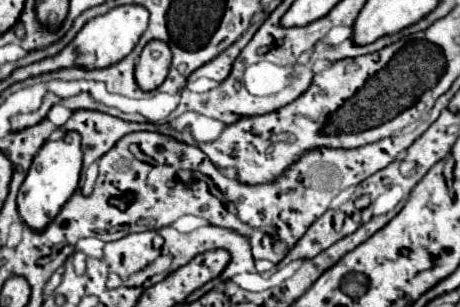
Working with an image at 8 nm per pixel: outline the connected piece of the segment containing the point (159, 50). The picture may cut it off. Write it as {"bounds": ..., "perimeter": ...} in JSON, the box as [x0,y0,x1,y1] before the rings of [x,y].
{"bounds":[136,40,172,90],"perimeter":[[[150,40],[136,64],[136,82],[142,90],[156,90],[168,76],[168,68],[172,62],[170,46],[162,40]]]}

